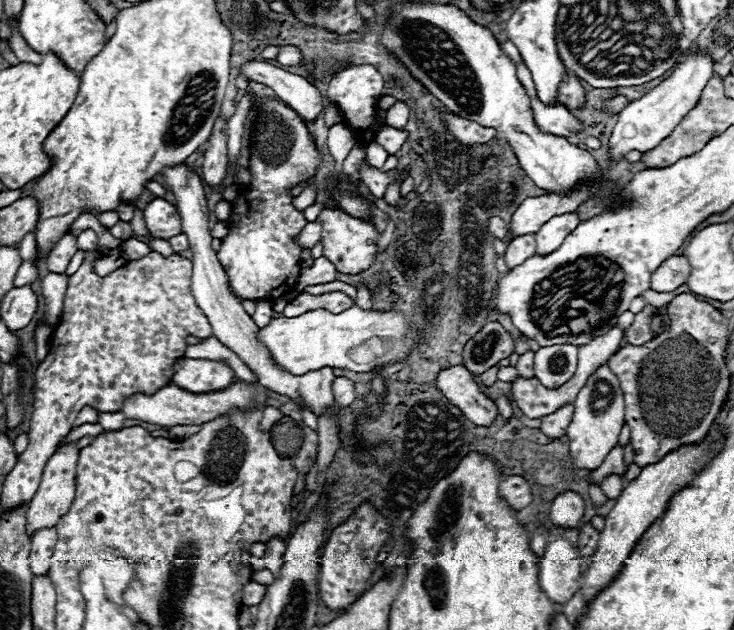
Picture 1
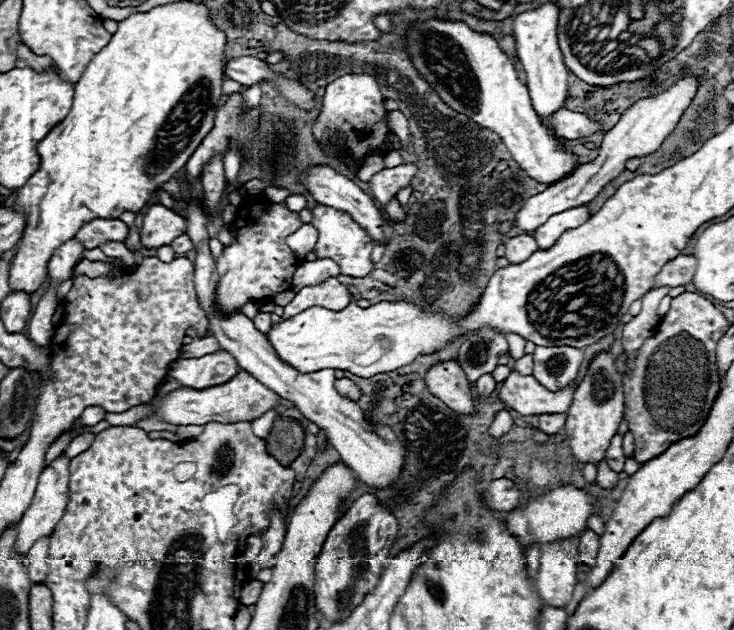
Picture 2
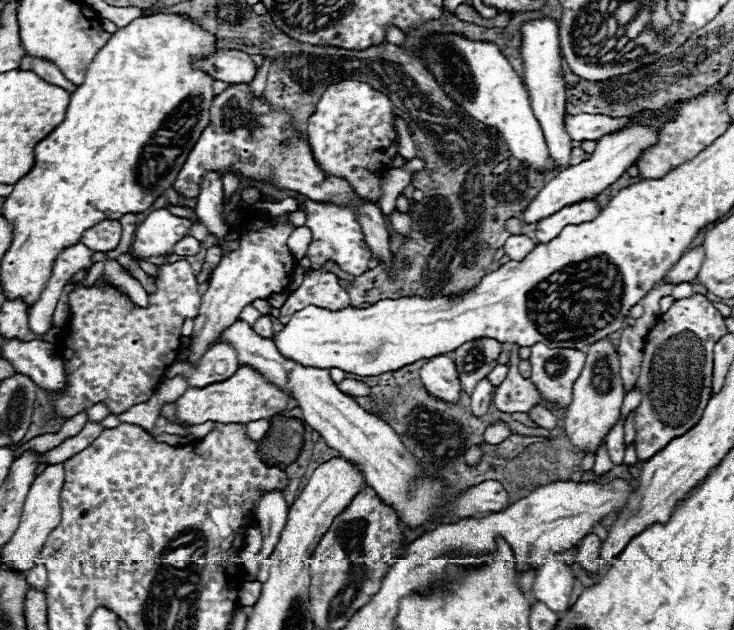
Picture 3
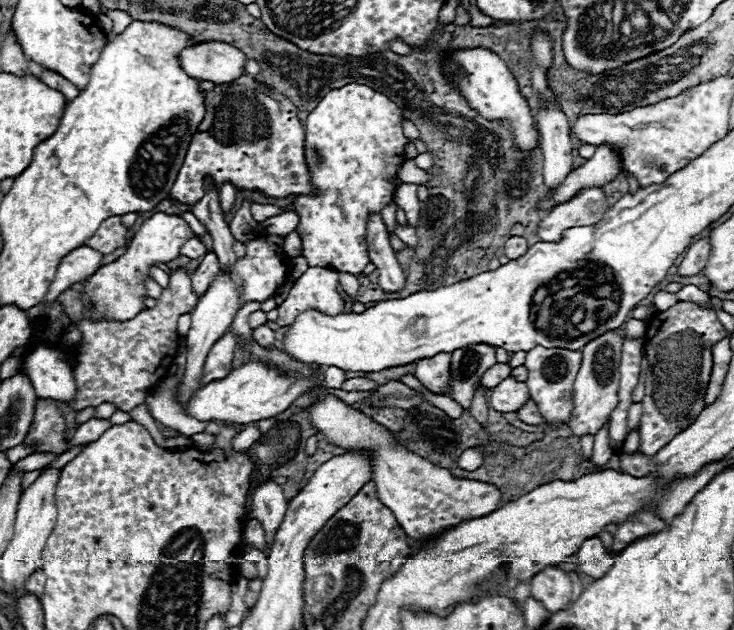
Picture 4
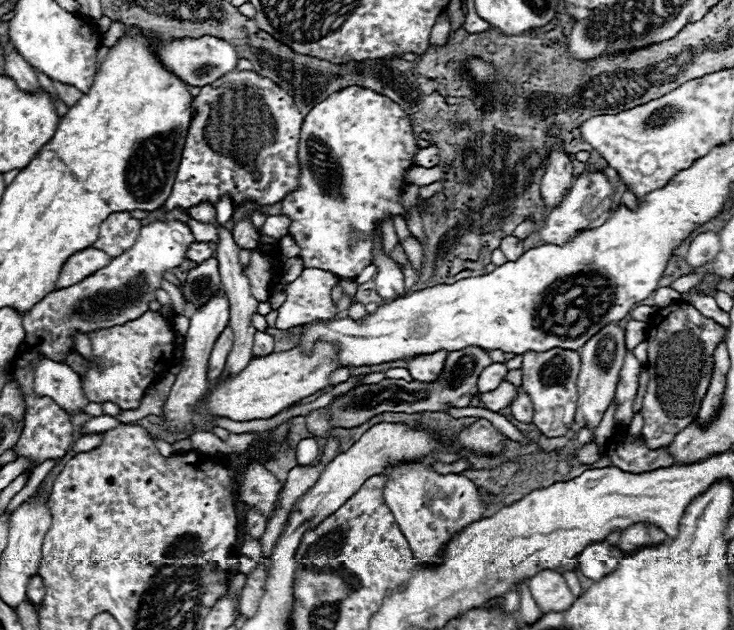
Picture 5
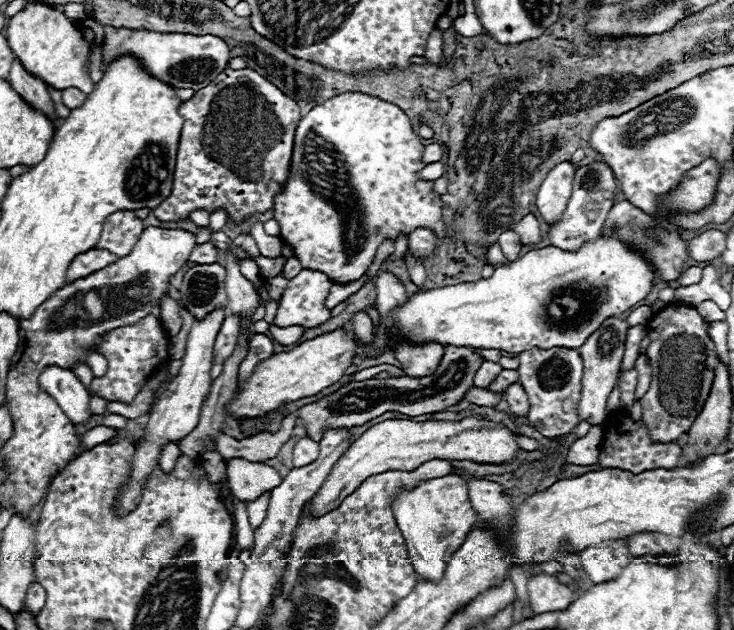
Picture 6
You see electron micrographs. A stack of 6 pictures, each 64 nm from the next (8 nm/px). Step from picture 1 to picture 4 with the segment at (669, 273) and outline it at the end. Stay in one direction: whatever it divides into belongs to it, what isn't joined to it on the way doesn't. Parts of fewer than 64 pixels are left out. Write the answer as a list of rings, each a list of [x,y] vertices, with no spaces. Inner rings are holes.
[[[710,238],[696,240],[694,244],[688,246],[686,256],[682,258],[682,262],[678,266],[678,274],[680,276],[694,276],[694,274],[698,274],[704,268],[704,264],[708,262],[708,256],[710,254],[712,254]]]

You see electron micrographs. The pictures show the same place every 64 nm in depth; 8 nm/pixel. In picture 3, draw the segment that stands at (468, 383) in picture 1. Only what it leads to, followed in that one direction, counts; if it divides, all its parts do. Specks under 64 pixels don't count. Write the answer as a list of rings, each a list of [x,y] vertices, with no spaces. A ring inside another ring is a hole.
[[[440,354],[430,358],[420,368],[420,380],[426,386],[426,390],[446,402],[458,402],[460,398],[460,382],[456,364],[450,356]]]

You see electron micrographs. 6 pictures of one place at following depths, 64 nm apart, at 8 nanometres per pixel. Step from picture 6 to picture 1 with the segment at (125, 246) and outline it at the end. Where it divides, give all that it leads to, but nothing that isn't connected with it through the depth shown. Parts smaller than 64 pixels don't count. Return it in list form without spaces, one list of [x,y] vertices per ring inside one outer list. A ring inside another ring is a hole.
[[[116,222],[114,226],[110,226],[110,228],[106,228],[114,238],[118,238],[118,240],[128,240],[130,238],[130,234],[132,234],[132,226],[128,224],[128,222]],[[92,228],[82,230],[76,238],[78,238],[78,248],[80,250],[94,250],[98,246],[98,236],[96,236],[96,232]]]

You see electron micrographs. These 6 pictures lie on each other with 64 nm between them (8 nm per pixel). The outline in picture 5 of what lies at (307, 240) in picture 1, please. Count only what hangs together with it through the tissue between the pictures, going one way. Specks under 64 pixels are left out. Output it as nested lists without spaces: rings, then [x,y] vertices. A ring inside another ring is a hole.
[[[284,236],[280,238],[280,254],[286,256],[286,258],[296,258],[300,252],[300,248],[296,246],[296,242],[290,238],[290,236]]]

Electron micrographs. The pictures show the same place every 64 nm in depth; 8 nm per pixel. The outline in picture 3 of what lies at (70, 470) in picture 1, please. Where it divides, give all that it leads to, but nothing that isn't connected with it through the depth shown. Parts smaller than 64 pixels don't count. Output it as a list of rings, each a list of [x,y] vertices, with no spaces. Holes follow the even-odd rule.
[[[54,464],[48,466],[30,486],[22,514],[20,514],[20,524],[12,536],[12,540],[4,546],[2,550],[2,562],[12,568],[14,572],[28,572],[34,566],[34,560],[38,552],[42,550],[48,534],[58,526],[60,522],[60,488],[64,484],[64,464]]]

